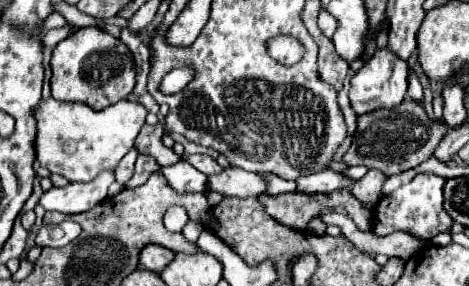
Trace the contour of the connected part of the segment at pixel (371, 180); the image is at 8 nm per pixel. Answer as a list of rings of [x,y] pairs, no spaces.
[[[369,170],[359,182],[353,184],[351,194],[363,204],[367,204],[369,200],[379,200],[379,192],[381,192],[385,180],[387,180],[387,176],[381,170]]]

